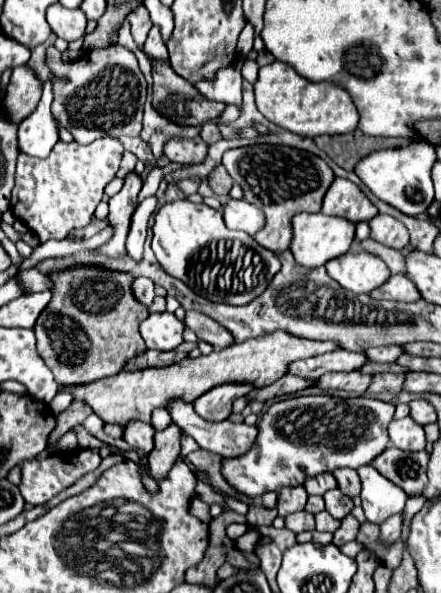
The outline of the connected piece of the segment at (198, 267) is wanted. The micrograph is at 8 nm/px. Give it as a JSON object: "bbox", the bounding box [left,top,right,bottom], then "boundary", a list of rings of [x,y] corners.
{"bbox":[153,198,281,306],"boundary":[[[187,198],[173,200],[155,214],[153,252],[169,276],[183,280],[193,292],[199,292],[199,296],[207,300],[231,306],[243,306],[259,296],[259,292],[267,288],[271,276],[281,268],[275,252],[255,244],[247,232],[227,228],[219,210],[193,204]]]}

